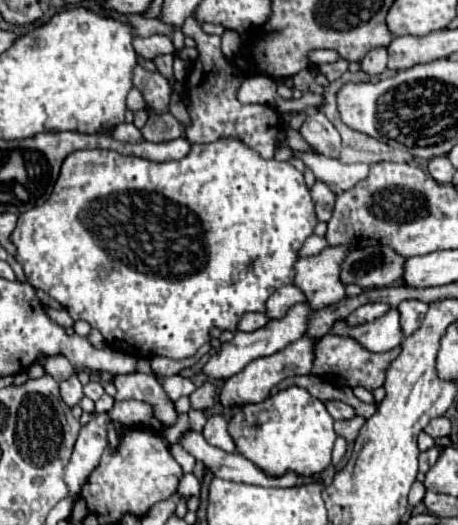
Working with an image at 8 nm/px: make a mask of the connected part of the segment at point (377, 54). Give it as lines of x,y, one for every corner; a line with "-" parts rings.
380,46
380,48
374,48
370,50
364,60
362,60
362,70
368,72
370,76
376,76
376,74
382,74
386,70
386,60
388,60
388,48
386,46

